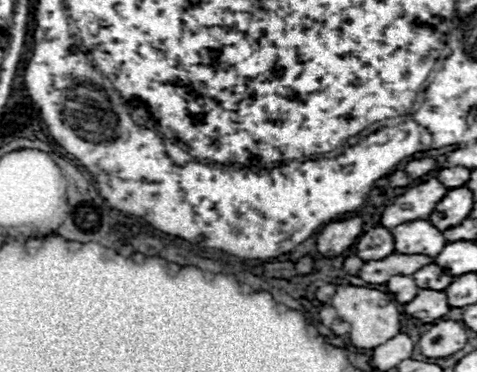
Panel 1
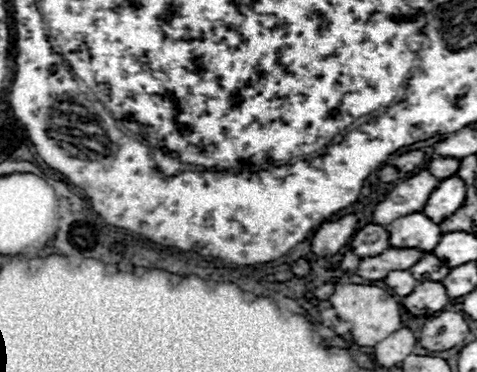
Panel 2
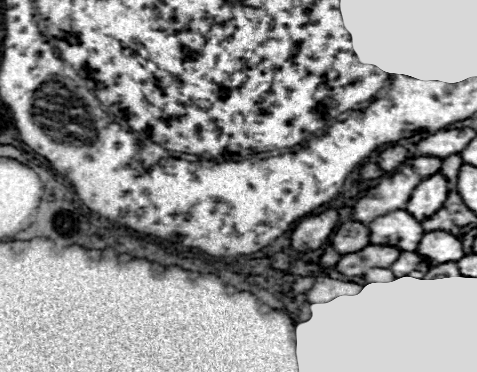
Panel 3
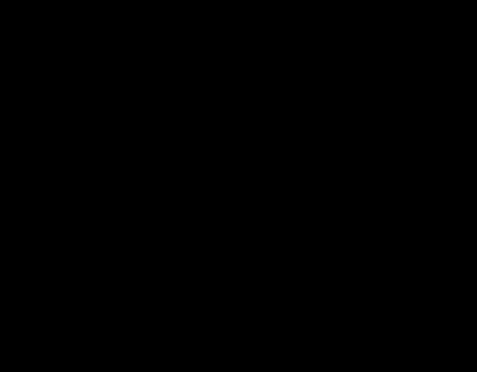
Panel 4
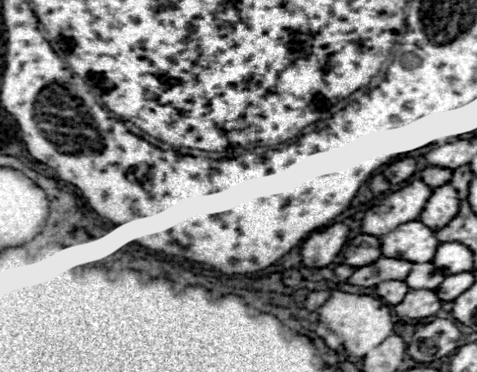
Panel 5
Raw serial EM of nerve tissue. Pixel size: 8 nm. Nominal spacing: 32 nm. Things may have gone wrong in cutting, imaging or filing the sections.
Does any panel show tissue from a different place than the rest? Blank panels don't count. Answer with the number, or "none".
none

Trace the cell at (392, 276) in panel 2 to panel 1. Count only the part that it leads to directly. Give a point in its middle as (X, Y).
(404, 289)

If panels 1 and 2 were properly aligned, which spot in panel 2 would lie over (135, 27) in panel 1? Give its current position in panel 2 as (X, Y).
(115, 43)

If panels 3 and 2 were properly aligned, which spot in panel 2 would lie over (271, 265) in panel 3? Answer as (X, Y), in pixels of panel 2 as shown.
(290, 271)

